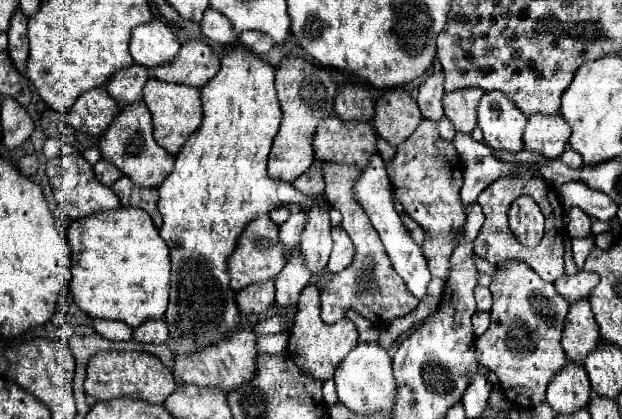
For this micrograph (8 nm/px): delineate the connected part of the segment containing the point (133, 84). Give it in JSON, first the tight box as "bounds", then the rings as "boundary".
{"bounds":[107,63,149,105],"boundary":[[[137,63],[131,65],[129,69],[119,71],[109,83],[107,83],[107,93],[121,105],[133,105],[143,101],[143,87],[147,83],[149,75],[145,67],[139,67]]]}

